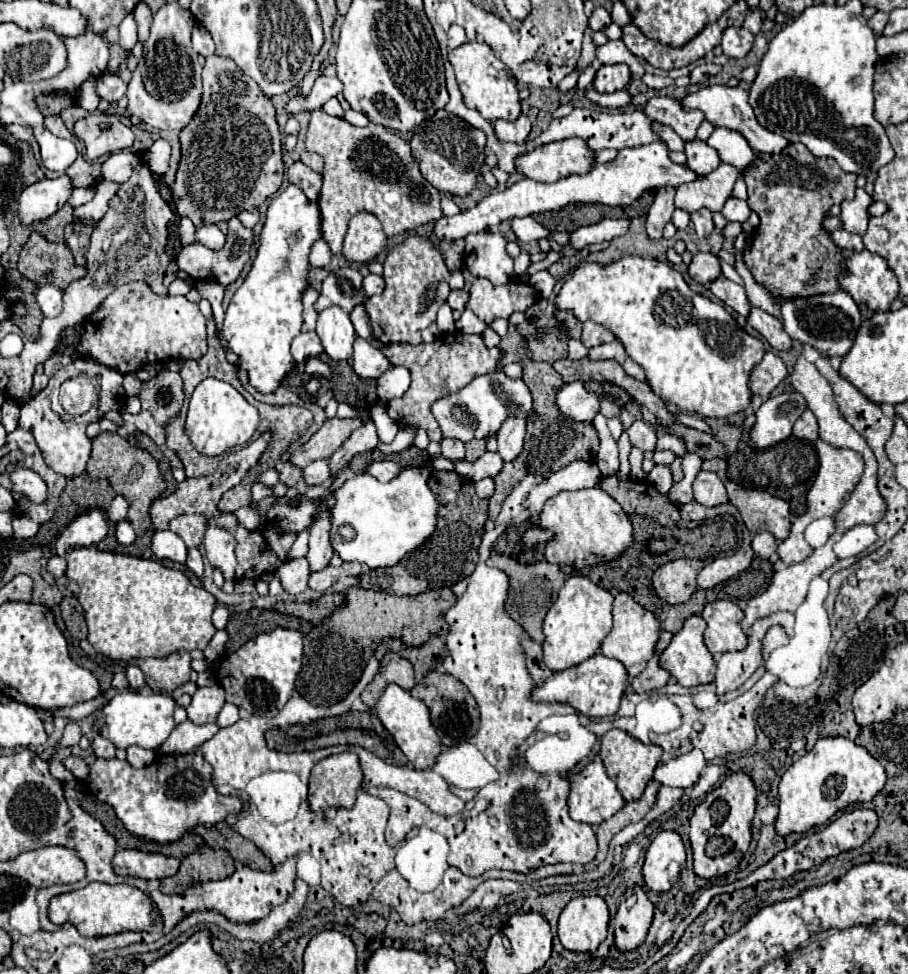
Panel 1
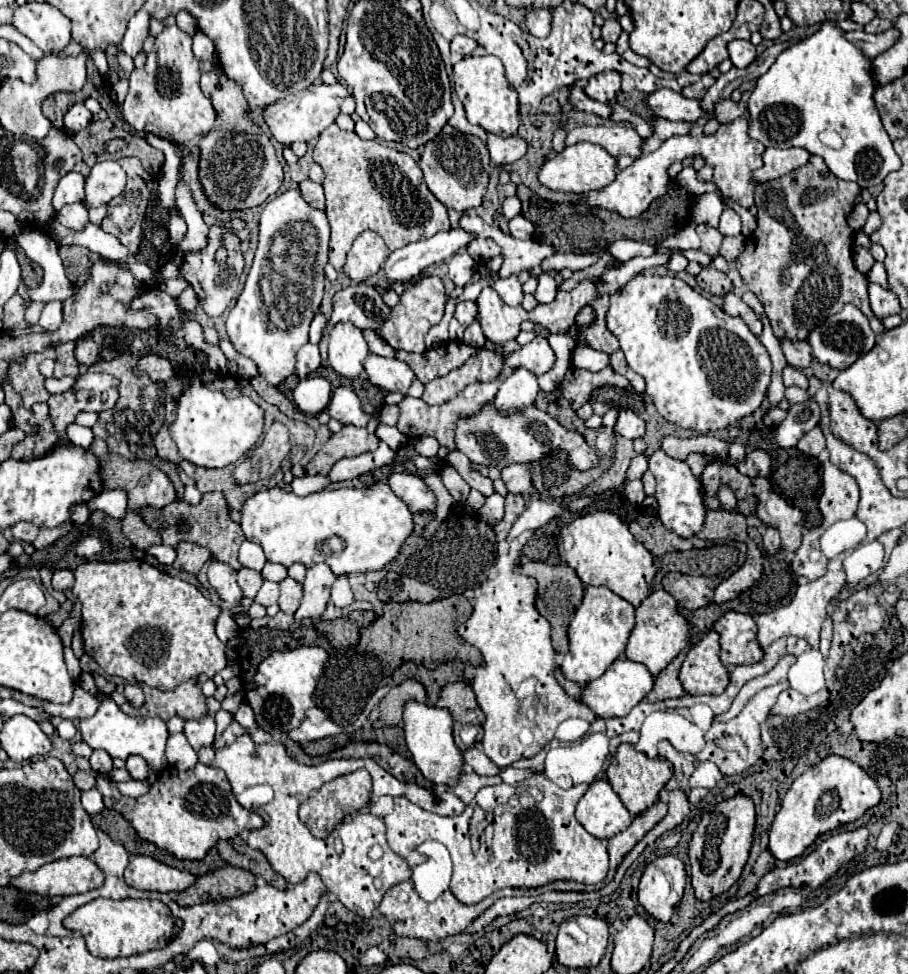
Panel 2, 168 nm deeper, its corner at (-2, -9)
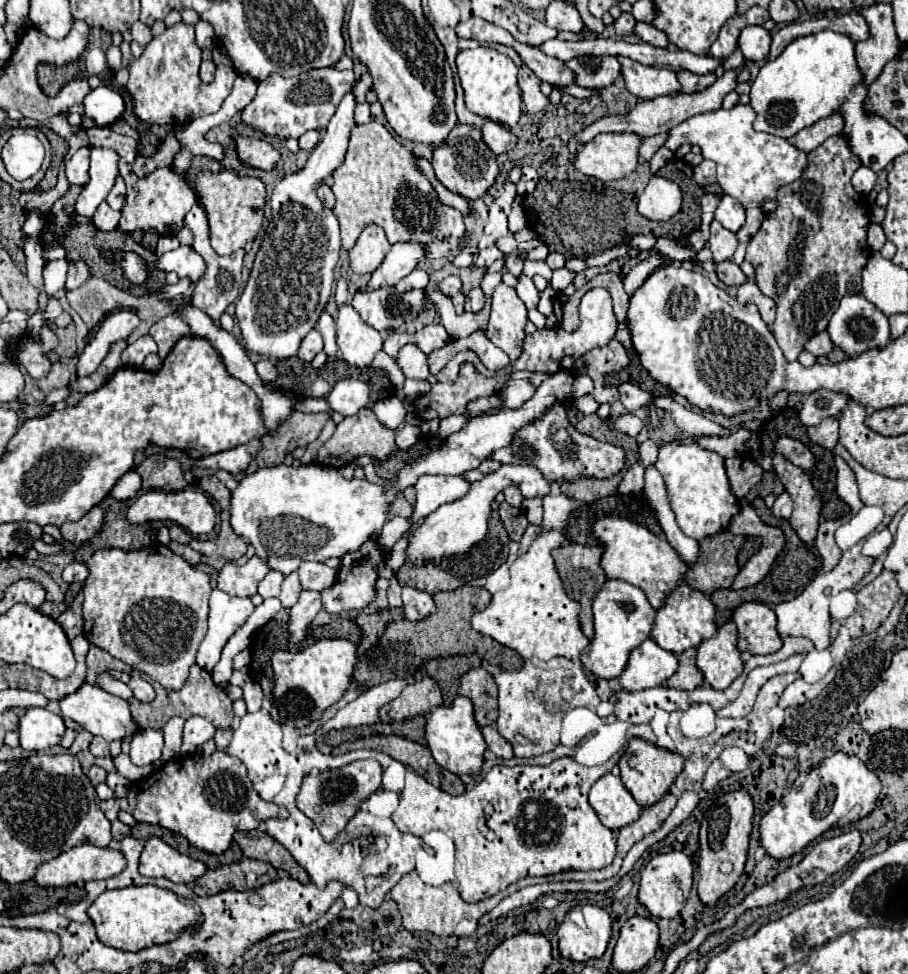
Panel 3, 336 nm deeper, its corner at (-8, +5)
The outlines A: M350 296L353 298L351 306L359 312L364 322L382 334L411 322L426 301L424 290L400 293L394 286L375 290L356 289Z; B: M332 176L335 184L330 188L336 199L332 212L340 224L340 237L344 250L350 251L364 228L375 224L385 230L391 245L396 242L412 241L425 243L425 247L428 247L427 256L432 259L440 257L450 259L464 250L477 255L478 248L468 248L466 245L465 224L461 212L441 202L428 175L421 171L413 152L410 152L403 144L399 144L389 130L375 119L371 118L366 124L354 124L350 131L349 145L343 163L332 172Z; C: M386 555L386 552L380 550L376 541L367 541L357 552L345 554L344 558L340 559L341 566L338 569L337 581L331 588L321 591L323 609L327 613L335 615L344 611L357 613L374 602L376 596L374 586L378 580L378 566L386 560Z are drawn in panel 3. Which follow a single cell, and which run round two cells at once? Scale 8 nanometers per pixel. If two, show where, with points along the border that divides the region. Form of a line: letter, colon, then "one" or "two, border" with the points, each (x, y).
A: one
B: one
C: one

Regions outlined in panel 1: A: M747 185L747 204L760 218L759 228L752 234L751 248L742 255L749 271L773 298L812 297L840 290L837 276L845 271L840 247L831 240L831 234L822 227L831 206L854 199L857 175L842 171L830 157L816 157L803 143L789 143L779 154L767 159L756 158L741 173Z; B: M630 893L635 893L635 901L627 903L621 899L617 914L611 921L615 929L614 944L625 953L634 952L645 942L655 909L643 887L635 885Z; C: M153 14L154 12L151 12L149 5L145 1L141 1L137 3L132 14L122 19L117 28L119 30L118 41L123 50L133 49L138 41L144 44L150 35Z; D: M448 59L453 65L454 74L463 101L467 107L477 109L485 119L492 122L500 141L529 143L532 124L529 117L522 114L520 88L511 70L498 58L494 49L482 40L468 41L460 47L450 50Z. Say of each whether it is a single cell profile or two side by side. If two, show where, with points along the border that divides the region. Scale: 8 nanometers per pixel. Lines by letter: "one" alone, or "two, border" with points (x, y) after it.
A: one
B: one
C: two, border (132, 13), (136, 28), (136, 38), (138, 40)
D: two, border (521, 113), (514, 120), (497, 118), (492, 122)

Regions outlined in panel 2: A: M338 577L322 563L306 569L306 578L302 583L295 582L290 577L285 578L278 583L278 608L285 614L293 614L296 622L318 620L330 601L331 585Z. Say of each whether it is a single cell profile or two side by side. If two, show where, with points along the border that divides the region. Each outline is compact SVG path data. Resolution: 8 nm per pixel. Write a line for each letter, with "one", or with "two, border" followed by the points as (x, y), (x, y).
A: two, border (302, 583), (301, 598), (294, 614)

